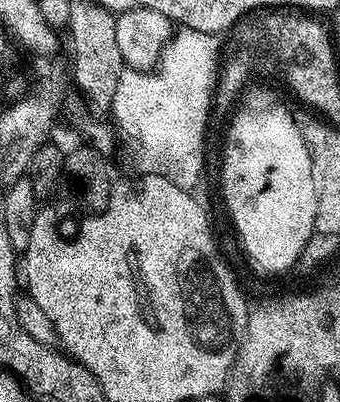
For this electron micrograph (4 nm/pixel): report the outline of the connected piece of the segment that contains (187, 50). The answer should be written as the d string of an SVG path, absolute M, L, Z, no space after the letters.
M181 29L161 48L161 54L155 64L155 69L148 71L122 70L119 81L115 85L115 93L113 94L113 106L111 108L113 119L111 118L111 123L119 136L120 142L121 139L125 142L125 155L133 162L134 172L142 175L162 175L170 179L175 185L186 189L193 189L193 186L200 181L201 170L205 167L205 126L209 123L209 115L211 116L211 108L213 106L213 89L216 87L219 78L219 43L217 47L217 42L218 40L214 36L207 33Z

